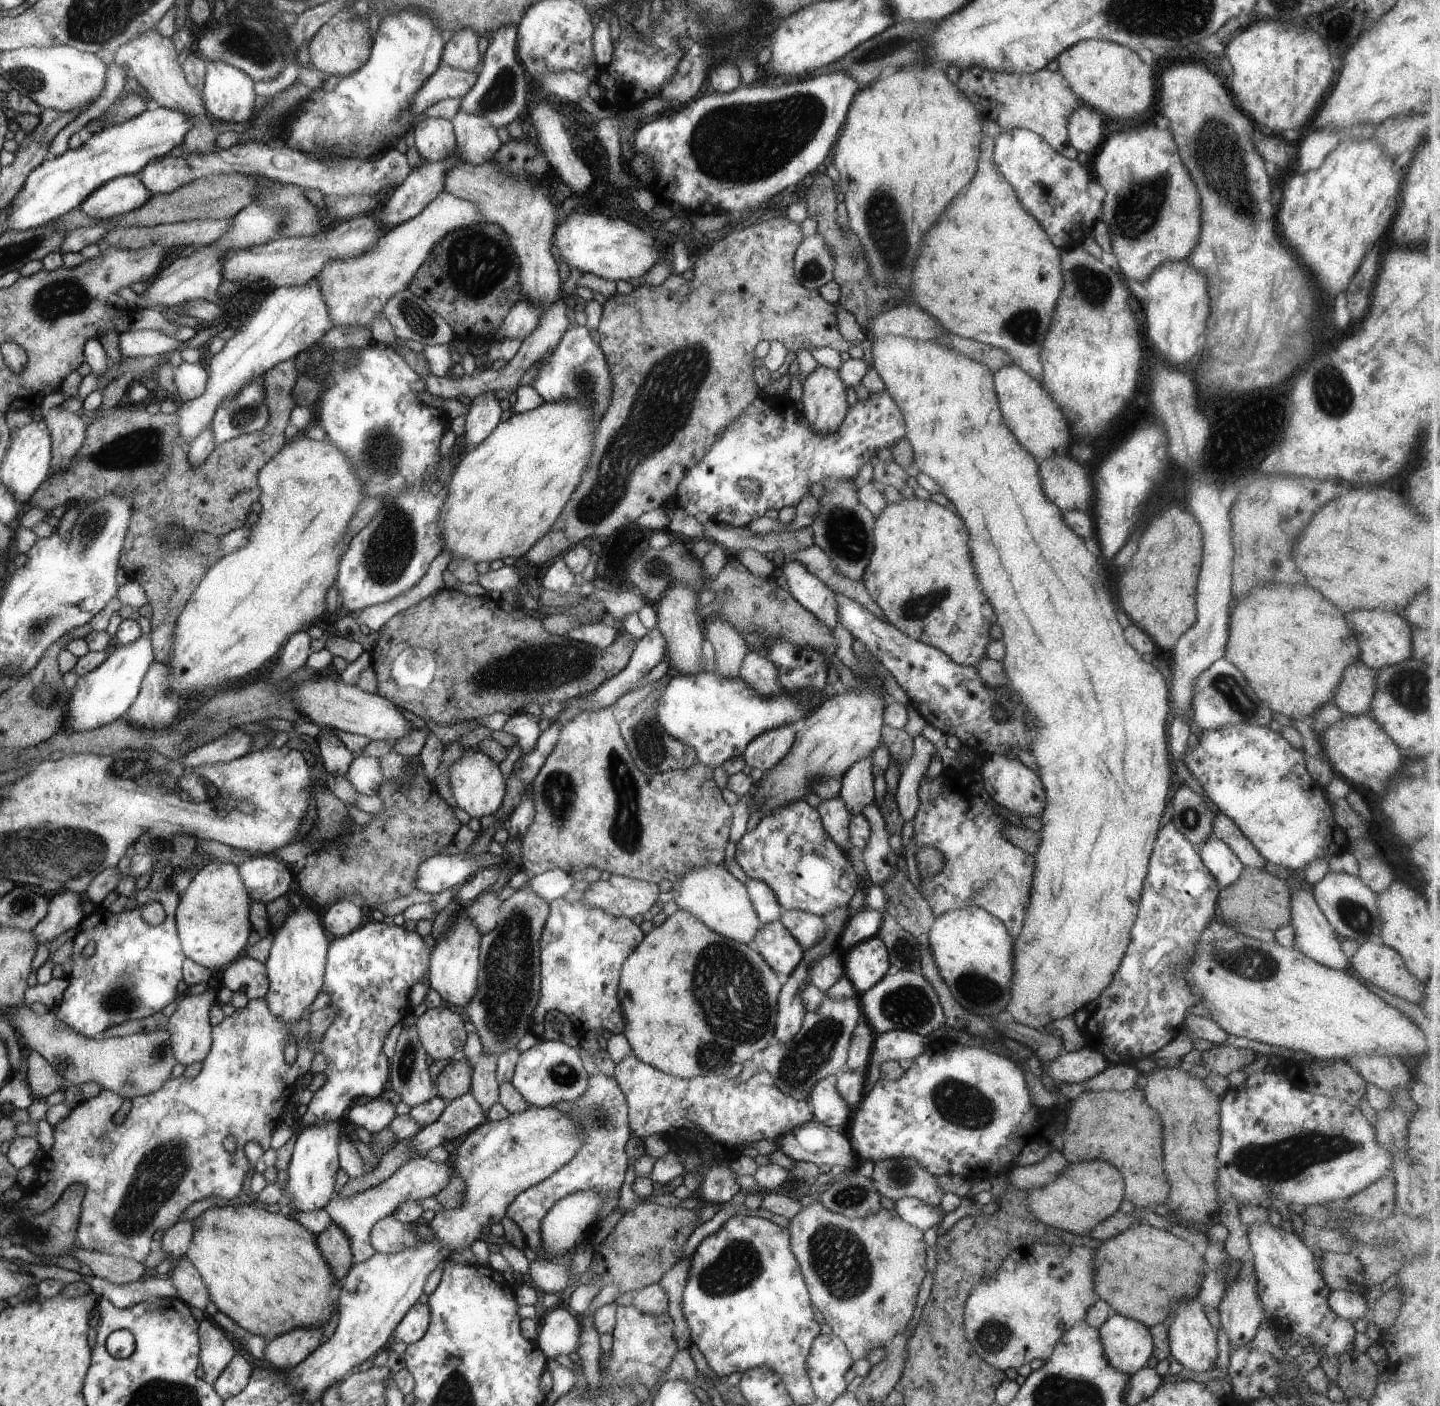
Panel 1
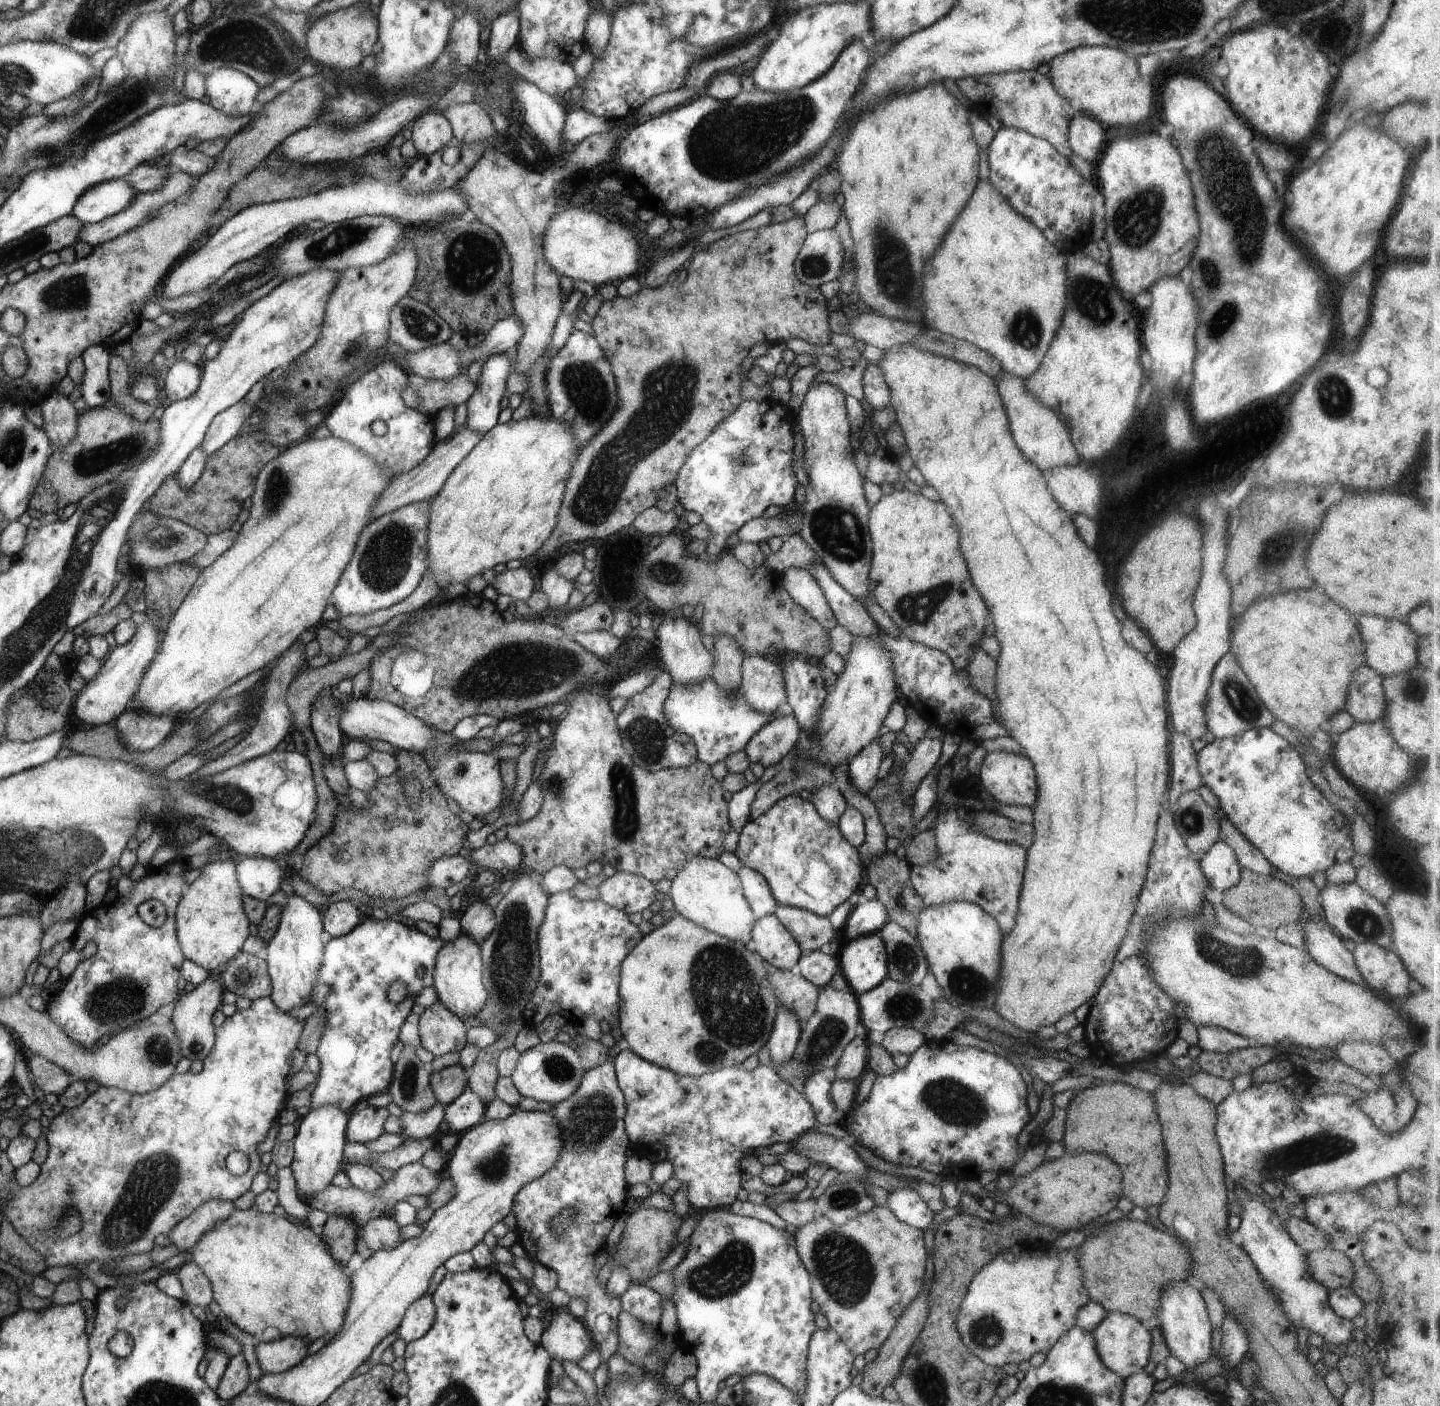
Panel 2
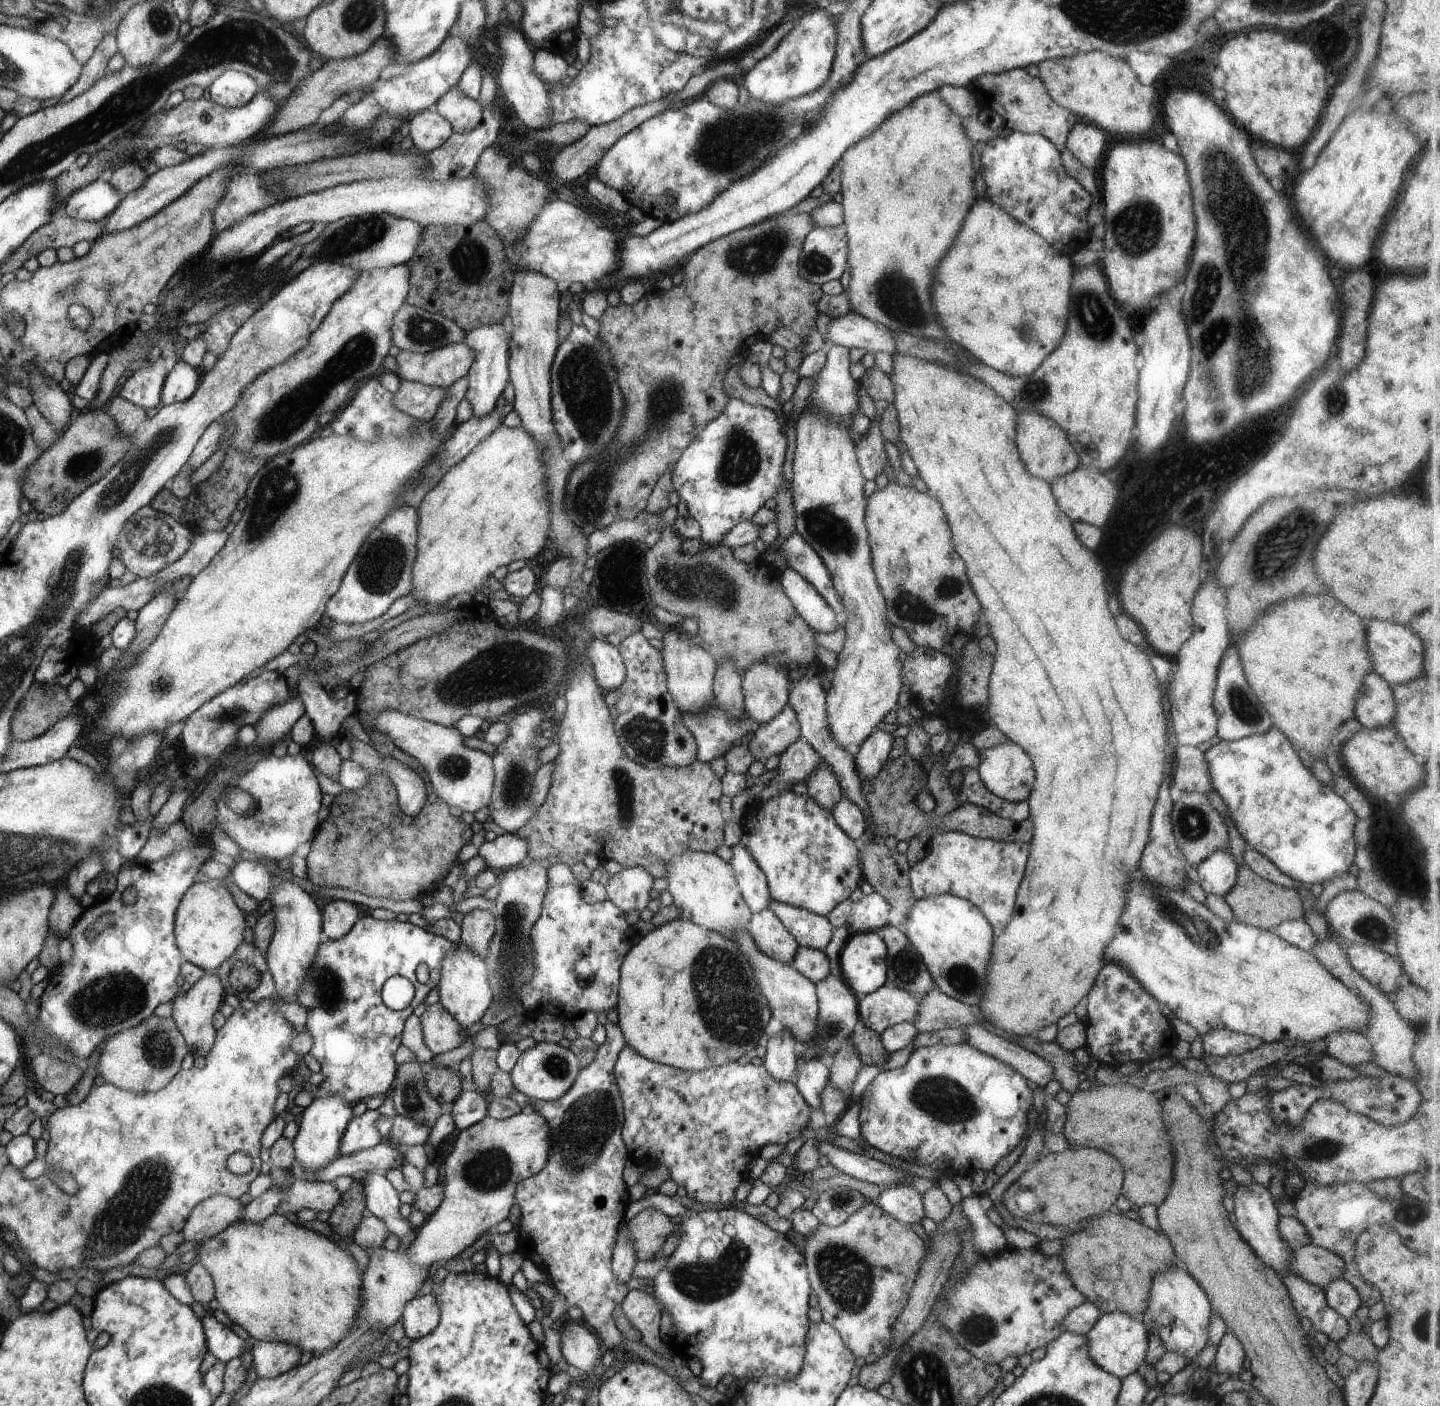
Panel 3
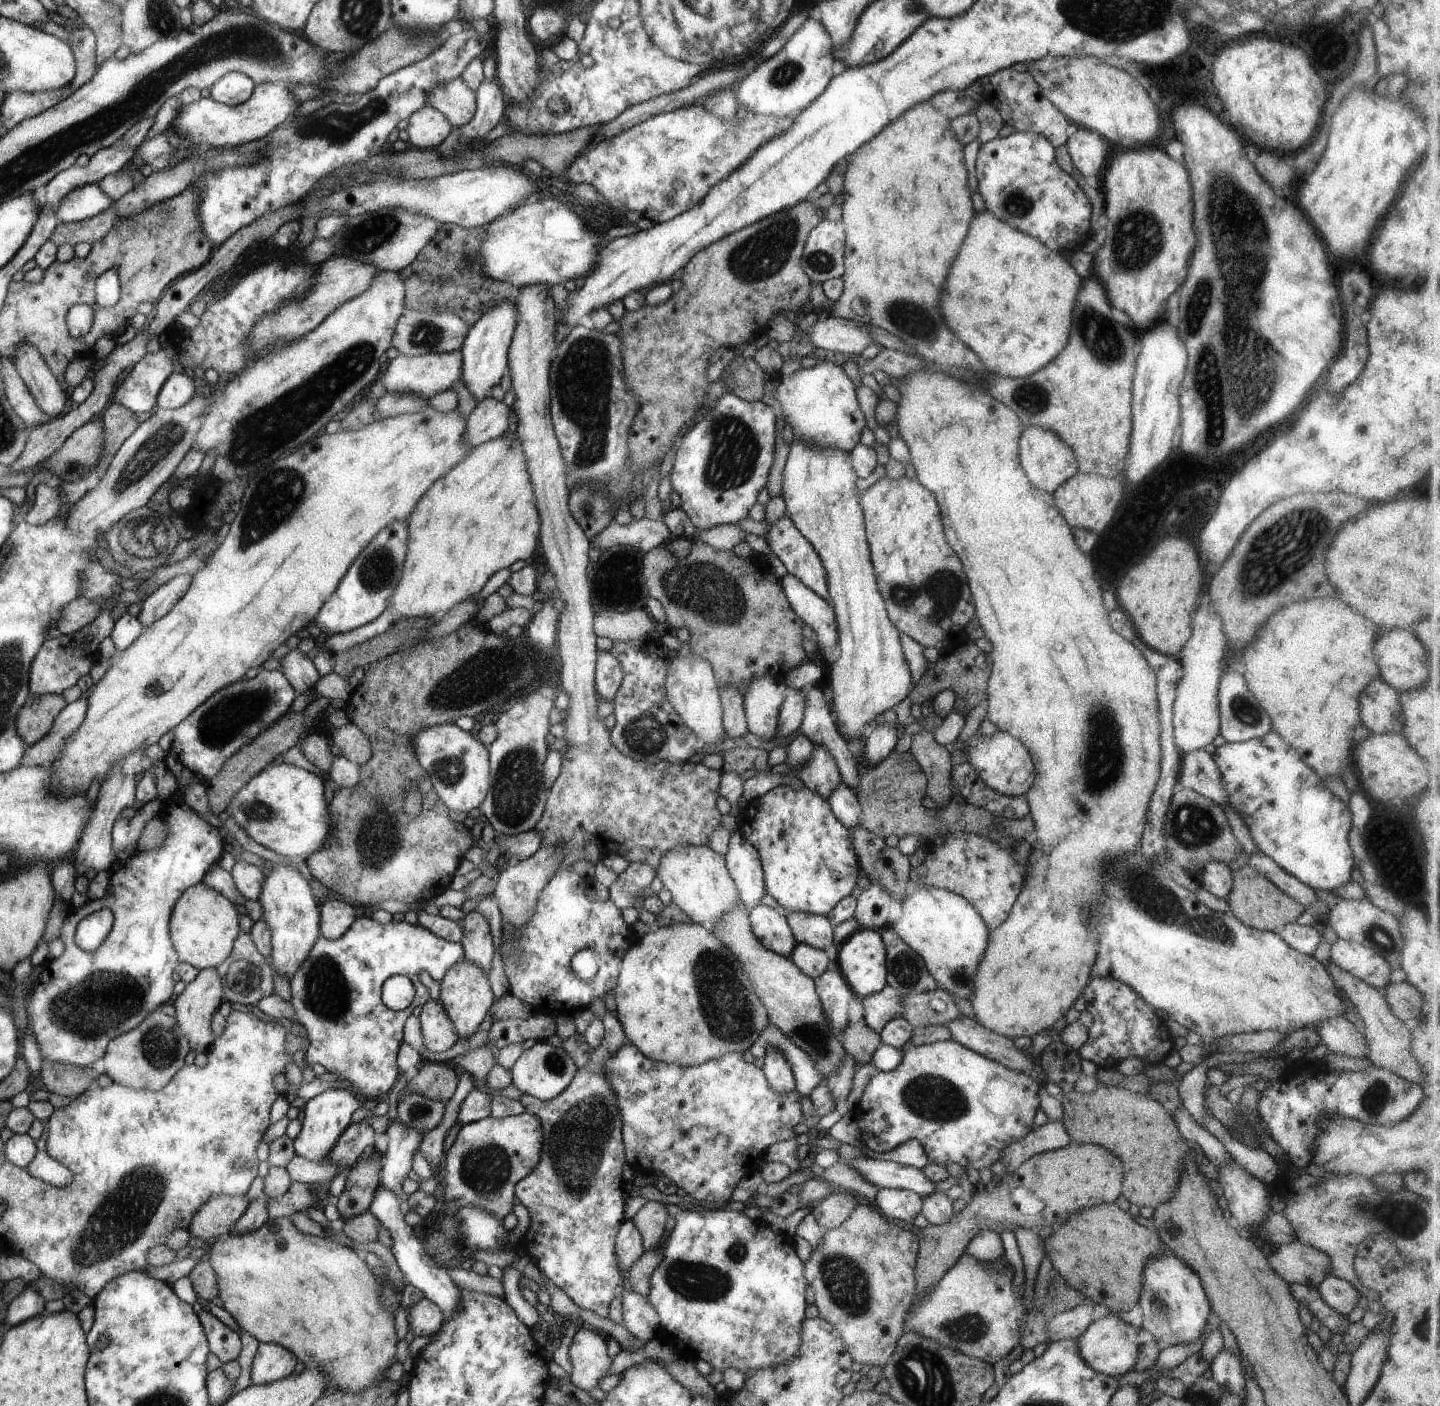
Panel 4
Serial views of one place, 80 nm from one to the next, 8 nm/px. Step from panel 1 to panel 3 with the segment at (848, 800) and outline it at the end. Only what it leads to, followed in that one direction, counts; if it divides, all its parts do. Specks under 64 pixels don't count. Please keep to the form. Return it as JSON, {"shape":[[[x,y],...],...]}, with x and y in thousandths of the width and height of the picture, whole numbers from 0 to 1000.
{"shape":[[[607,519],[603,525],[598,530],[597,535],[594,536],[594,546],[598,556],[601,556],[611,549],[615,543],[618,535],[620,533],[621,525],[618,521]]]}

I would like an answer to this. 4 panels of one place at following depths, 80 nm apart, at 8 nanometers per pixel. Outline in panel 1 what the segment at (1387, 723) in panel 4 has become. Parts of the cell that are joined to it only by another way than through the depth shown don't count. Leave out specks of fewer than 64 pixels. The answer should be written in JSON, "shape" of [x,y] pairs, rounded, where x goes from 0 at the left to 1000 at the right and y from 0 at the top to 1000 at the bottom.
{"shape":[[[946,470],[938,471],[933,476],[925,500],[935,509],[944,509],[951,506],[955,491],[955,479]]]}

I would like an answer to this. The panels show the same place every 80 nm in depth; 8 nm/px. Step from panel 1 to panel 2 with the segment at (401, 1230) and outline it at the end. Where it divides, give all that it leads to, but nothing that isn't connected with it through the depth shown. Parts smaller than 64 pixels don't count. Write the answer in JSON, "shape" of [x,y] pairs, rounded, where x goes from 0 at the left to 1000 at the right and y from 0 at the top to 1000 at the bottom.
{"shape":[[[264,865],[251,873],[249,882],[259,890],[273,889],[280,883],[278,874],[272,866]]]}

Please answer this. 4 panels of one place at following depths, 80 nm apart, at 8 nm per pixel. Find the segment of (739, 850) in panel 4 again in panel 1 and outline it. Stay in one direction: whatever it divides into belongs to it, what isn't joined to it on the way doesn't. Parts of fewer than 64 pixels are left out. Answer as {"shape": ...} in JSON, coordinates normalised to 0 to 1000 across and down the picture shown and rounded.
{"shape":[[[520,624],[517,629],[530,657],[542,655],[544,646],[540,642],[538,634],[531,627],[525,625]]]}

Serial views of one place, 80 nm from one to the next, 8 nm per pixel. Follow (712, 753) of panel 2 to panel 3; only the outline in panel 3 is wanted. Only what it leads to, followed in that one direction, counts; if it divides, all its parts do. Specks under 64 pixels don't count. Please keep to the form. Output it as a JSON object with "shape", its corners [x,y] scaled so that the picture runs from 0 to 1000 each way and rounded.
{"shape":[[[499,502],[483,509],[472,506],[472,511],[483,525],[484,541],[492,543],[501,538],[509,530],[514,530],[518,522],[526,519],[524,512],[519,509],[517,509],[515,512],[507,512]]]}

